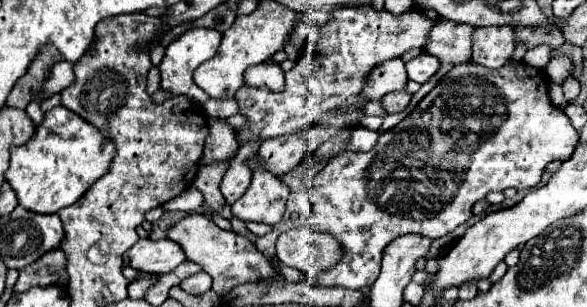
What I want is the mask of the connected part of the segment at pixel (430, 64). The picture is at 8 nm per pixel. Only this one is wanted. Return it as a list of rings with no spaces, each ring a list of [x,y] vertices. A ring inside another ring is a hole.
[[[422,52],[422,54],[416,56],[414,60],[406,62],[406,72],[408,72],[408,78],[410,78],[410,80],[424,84],[424,82],[430,80],[430,76],[438,70],[438,66],[440,66],[438,58],[434,58],[432,54],[424,54],[424,52]]]

